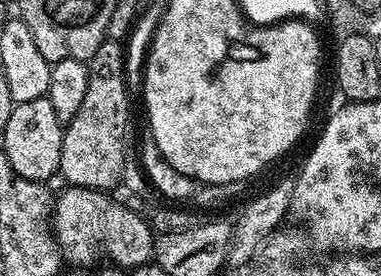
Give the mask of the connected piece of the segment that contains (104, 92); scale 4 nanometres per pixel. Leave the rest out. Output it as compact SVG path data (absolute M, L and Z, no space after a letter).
M107 40L96 48L96 52L90 57L88 63L88 92L84 92L84 104L80 104L80 112L72 116L70 122L65 123L62 132L62 151L60 152L60 174L66 177L69 185L79 186L80 188L92 188L93 190L113 191L113 186L122 178L122 173L126 170L126 125L130 122L130 94L126 91L126 54L122 51L123 43L118 40Z

